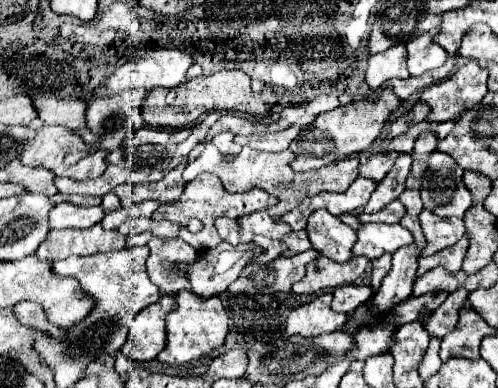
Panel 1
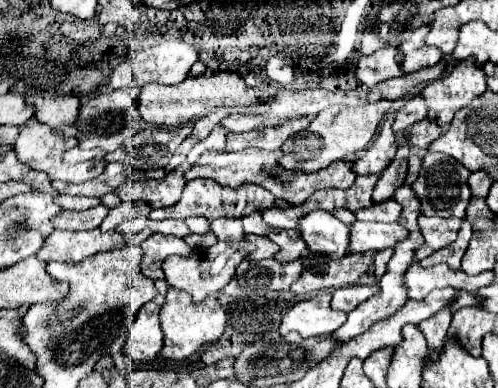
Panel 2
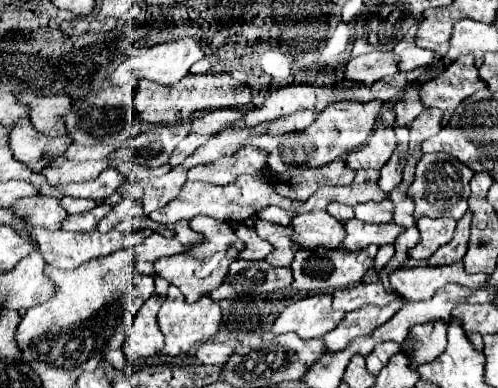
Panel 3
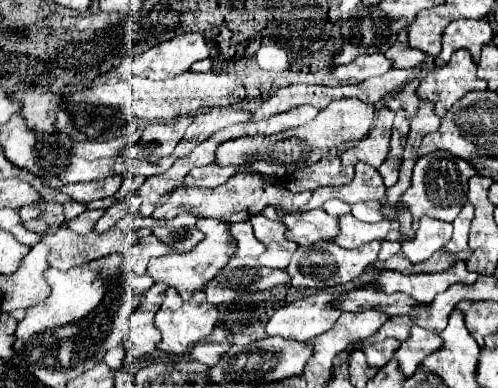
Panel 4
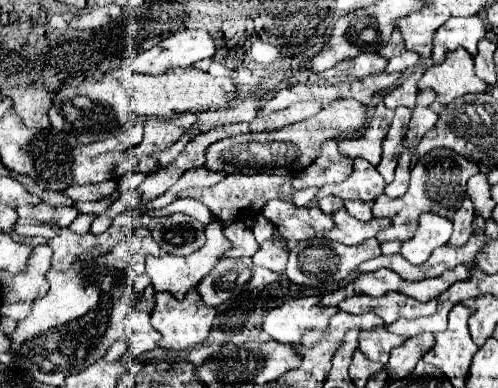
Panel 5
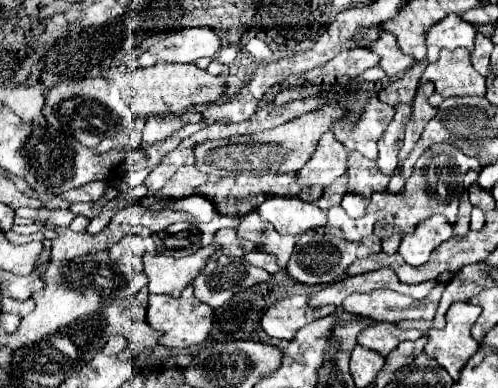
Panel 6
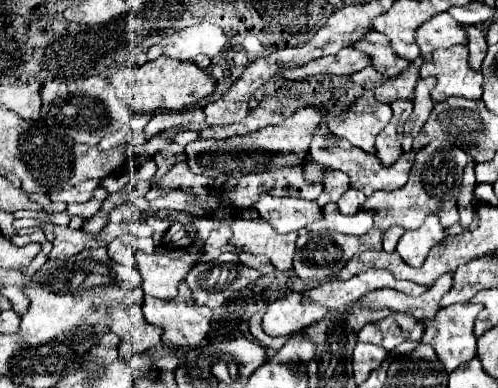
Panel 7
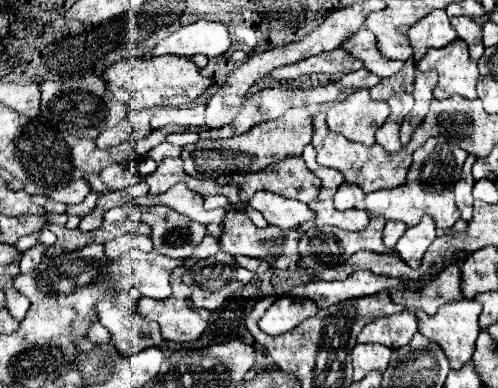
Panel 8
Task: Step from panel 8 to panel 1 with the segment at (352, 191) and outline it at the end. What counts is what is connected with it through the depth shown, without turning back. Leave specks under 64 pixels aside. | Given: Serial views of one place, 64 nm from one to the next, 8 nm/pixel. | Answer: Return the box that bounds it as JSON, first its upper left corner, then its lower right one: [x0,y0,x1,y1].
[358,200,406,224]

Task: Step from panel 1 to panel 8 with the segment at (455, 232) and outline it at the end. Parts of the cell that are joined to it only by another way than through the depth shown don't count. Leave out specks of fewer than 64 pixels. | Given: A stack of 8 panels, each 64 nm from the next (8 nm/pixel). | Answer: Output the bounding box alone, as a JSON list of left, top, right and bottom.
[396,216,436,268]

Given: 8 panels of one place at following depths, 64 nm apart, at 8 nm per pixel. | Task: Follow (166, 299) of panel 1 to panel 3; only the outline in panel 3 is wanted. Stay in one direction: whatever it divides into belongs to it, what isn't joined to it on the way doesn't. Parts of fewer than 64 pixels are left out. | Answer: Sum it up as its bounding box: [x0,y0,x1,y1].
[124,276,168,362]

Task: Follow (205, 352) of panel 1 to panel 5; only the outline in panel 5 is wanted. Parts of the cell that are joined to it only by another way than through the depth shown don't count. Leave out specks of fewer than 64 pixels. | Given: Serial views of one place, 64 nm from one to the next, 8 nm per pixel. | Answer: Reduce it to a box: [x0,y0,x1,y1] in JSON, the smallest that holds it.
[152,290,216,350]

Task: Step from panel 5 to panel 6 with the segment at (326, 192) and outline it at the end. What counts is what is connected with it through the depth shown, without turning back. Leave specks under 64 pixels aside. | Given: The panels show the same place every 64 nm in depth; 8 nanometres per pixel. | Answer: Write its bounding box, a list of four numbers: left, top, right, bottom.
[346,152,390,198]

